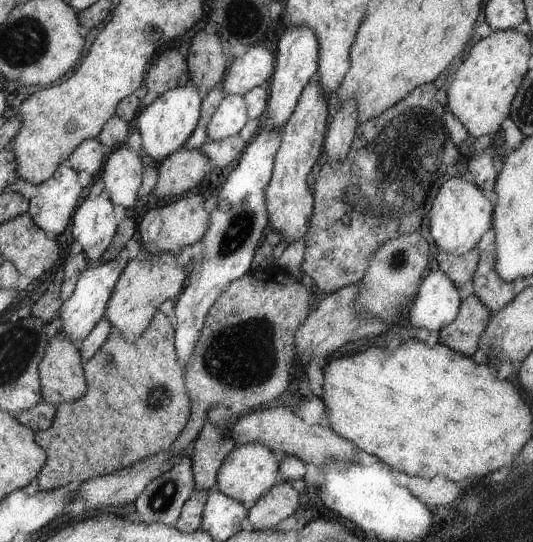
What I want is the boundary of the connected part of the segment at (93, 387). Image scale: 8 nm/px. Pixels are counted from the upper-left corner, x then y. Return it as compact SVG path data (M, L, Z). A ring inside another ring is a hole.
M162 311L134 342L129 342L118 330L112 331L103 347L85 365L88 392L84 400L76 400L76 404L59 404L52 426L47 431L36 432L39 447L47 453L46 464L37 476L41 491L81 484L169 450L192 418L192 400L188 384L184 384L184 366L180 366L176 353L174 328Z

